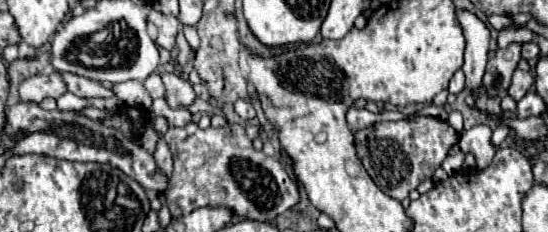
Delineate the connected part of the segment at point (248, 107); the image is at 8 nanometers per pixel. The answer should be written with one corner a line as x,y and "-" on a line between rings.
237,101
235,103
235,111
237,111
237,115
241,117
241,119
245,119
245,121
253,121
255,119
255,109
253,109
253,105
249,103
249,101

